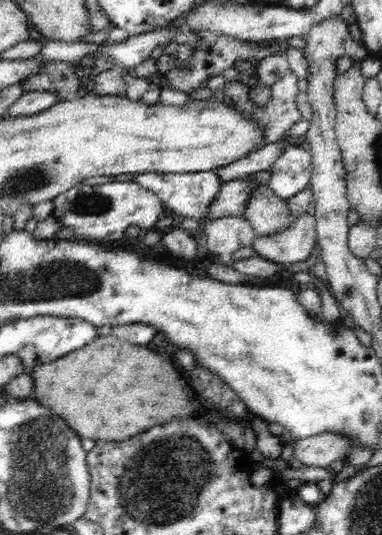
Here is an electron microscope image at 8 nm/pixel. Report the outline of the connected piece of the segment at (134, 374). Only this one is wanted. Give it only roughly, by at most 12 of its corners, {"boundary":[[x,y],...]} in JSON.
{"boundary":[[110,334],[27,371],[82,438],[194,406],[172,362]]}

